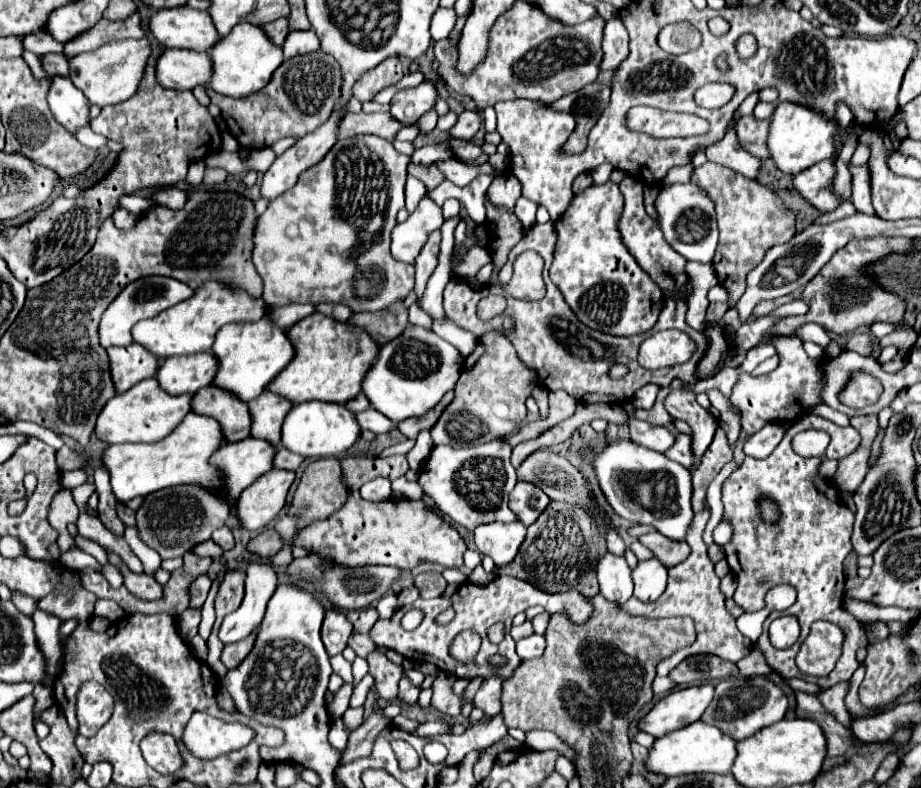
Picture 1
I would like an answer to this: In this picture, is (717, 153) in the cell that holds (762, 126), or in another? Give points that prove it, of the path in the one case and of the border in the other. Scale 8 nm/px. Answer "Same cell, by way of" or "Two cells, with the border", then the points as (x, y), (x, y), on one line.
Two cells, with the border (734, 128), (738, 138), (738, 143), (740, 143), (740, 145), (746, 151), (748, 151), (748, 153), (751, 153), (754, 157), (760, 158), (761, 160)

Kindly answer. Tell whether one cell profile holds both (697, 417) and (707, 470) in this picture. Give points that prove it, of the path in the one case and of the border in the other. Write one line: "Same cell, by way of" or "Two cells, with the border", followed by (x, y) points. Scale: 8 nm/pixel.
Two cells, with the border (696, 463), (699, 462), (706, 449), (710, 446), (710, 443), (712, 443), (716, 429), (719, 426)

